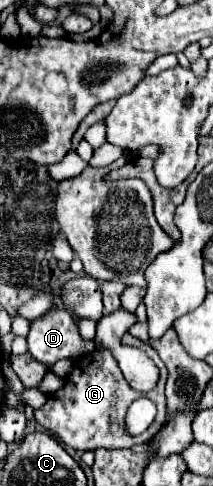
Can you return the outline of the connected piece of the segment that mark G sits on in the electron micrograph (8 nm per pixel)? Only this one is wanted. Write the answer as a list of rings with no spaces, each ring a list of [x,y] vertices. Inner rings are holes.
[[[130,333],[122,337],[122,343],[124,345],[132,345],[132,347],[138,347],[142,349],[154,363],[156,367],[160,369],[160,381],[158,385],[148,391],[148,393],[138,393],[134,391],[120,367],[118,367],[118,361],[112,357],[112,353],[108,349],[96,349],[88,355],[82,355],[78,359],[74,359],[74,365],[72,371],[66,375],[64,379],[64,385],[50,393],[46,403],[34,411],[34,419],[54,437],[58,437],[64,445],[72,447],[74,451],[96,451],[96,449],[124,449],[124,447],[134,447],[136,443],[144,443],[148,439],[152,439],[152,435],[156,435],[156,431],[162,427],[164,423],[164,415],[166,415],[166,395],[164,395],[164,385],[166,385],[166,377],[168,377],[168,369],[166,365],[162,363],[162,359],[158,357],[158,351],[152,349],[150,345],[142,343],[140,339],[132,337]],[[138,397],[148,397],[150,401],[156,403],[158,407],[158,415],[154,419],[154,423],[140,435],[130,435],[126,431],[126,411],[128,407],[132,405],[132,401],[136,401]]]

